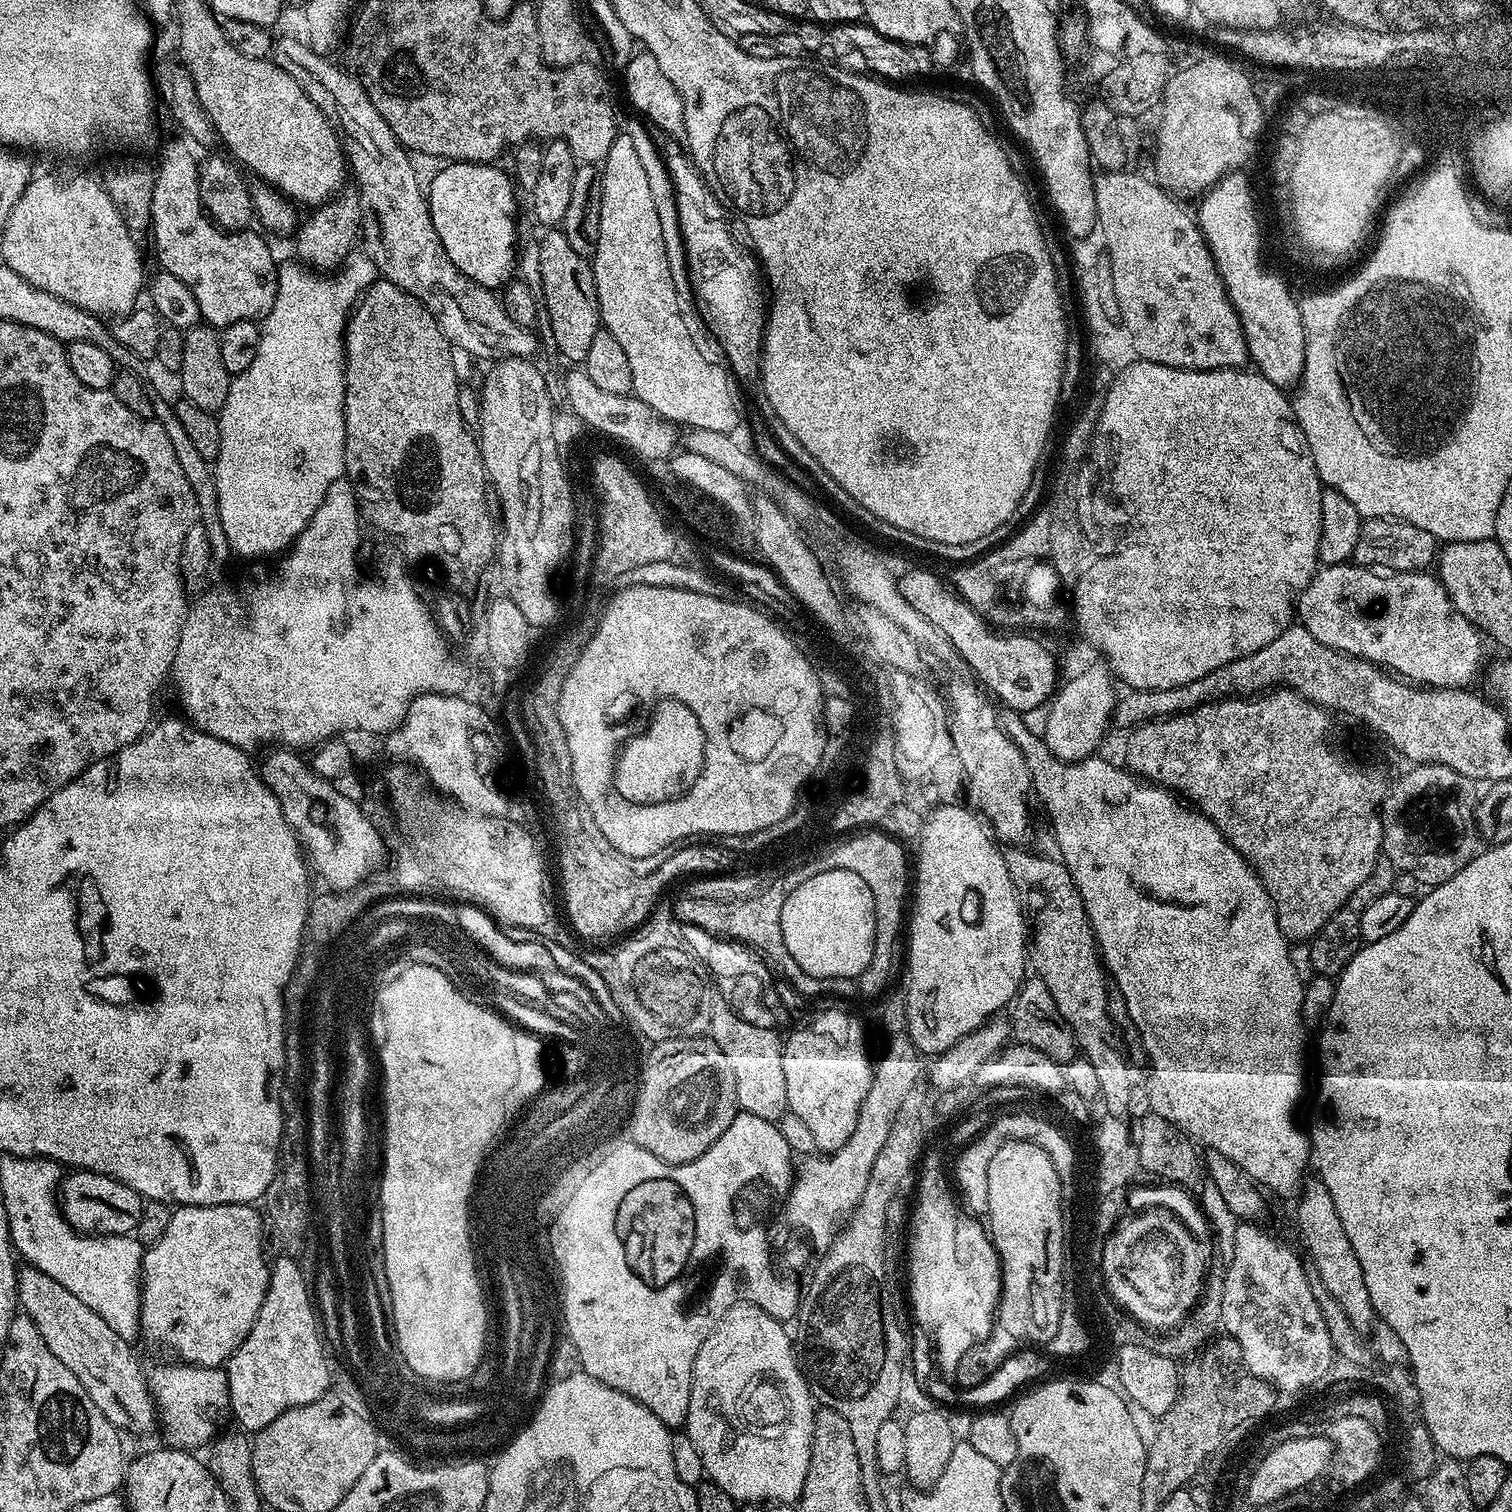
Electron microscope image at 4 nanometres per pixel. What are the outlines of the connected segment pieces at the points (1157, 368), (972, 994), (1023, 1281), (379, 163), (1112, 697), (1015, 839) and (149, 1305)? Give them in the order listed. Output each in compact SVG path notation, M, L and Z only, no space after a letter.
M1137 359L1124 371L1115 373L1106 391L1108 393L1103 393L1100 405L1104 424L1100 424L1100 440L1096 440L1096 452L1100 452L1100 456L1096 456L1096 464L1100 464L1100 472L1096 472L1096 492L1100 492L1100 496L1096 496L1094 511L1100 512L1108 524L1112 524L1112 520L1116 520L1116 524L1124 524L1124 532L1116 532L1116 540L1120 540L1120 556L1104 560L1104 564L1100 564L1100 572L1092 572L1084 584L1074 589L1076 624L1080 627L1079 635L1107 660L1108 667L1121 685L1128 684L1124 686L1132 690L1170 690L1174 686L1186 686L1186 682L1194 682L1198 678L1206 678L1206 674L1262 650L1262 646L1274 642L1274 638L1289 627L1302 590L1306 590L1318 571L1324 488L1310 454L1306 434L1296 421L1289 393L1274 386L1274 382L1261 372L1244 368L1199 372Z
M964 806L959 809L944 808L925 815L922 821L925 826L919 907L911 912L906 924L906 1035L912 1040L917 1053L924 1055L925 1052L928 1058L935 1058L950 1050L950 1046L966 1034L981 1028L985 1020L1003 1013L1015 1001L1016 993L1026 979L1026 917L1010 882L1004 853L992 845L993 837L975 811Z
M1025 1140L1003 1144L988 1171L986 1224L989 1229L996 1228L994 1247L1002 1273L998 1324L1010 1332L1013 1340L1029 1340L1032 1346L1047 1345L1058 1334L1063 1304L1065 1205L1059 1198L1056 1178L1048 1152Z
M408 154L375 156L374 166L356 172L354 184L361 200L367 255L376 264L377 273L402 290L422 286L470 286L472 279L450 262L438 238L438 230L434 230L428 197L422 184L420 188L411 159Z
M1092 668L1092 672L1088 672L1088 676L1075 676L1073 675L1068 681L1059 685L1058 691L1053 695L1050 703L1047 705L1046 713L1048 717L1044 720L1044 732L1042 731L1042 739L1044 745L1051 750L1051 752L1057 756L1059 760L1073 761L1073 760L1084 760L1087 756L1093 755L1097 751L1096 748L1100 744L1100 739L1104 736L1104 731L1107 730L1108 724L1110 728L1110 721L1112 720L1112 712L1116 708L1116 702L1118 699L1118 691L1116 692L1117 685L1114 683L1114 676L1104 676L1104 672L1100 672L1100 668Z
M956 680L948 690L946 689L947 714L952 717L956 746L962 746L962 757L968 768L969 777L962 780L962 784L966 789L966 796L976 798L975 802L978 802L978 807L975 811L983 817L987 827L997 837L1000 835L1005 840L1003 842L1005 845L1020 846L1024 844L1023 840L1028 836L1028 792L1030 796L1032 778L1028 774L1028 767L1016 744L1000 726L997 707L995 709L992 706L993 701L975 683L972 684L967 684L964 680Z
M186 1204L175 1209L176 1212L168 1220L168 1225L160 1232L160 1237L151 1245L147 1245L144 1261L140 1264L140 1326L139 1331L152 1344L161 1344L168 1352L173 1352L177 1361L186 1364L197 1364L199 1368L218 1368L227 1365L233 1354L242 1346L244 1339L258 1318L263 1299L266 1298L269 1261L262 1250L262 1236L248 1234L248 1208L244 1204L219 1204L218 1206L202 1206Z

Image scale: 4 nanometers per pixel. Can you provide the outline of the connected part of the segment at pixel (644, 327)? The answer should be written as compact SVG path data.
M618 134L614 138L614 146L610 146L610 154L606 154L602 162L601 222L596 253L590 260L600 307L600 322L602 328L609 331L622 346L630 366L631 391L639 400L646 402L650 410L685 429L701 428L709 434L732 434L740 424L737 385L728 368L705 362L682 323L682 314L678 314L678 297L674 294L674 281L670 279L666 246L662 246L662 226L658 226L658 213L654 210L654 201L650 199L650 186L642 167L644 159L634 137Z

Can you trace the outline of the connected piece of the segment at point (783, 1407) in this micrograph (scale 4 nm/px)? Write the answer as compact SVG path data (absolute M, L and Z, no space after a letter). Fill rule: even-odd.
M737 1302L733 1308L724 1312L724 1316L717 1322L716 1329L710 1334L710 1338L706 1338L706 1342L698 1350L698 1358L694 1358L690 1410L686 1425L688 1437L690 1442L694 1442L694 1447L698 1449L698 1454L702 1458L705 1477L713 1480L718 1486L722 1486L722 1490L726 1490L726 1494L730 1494L736 1501L744 1504L763 1505L765 1502L792 1504L799 1501L806 1482L806 1470L810 1470L810 1454L812 1453L817 1405L810 1398L808 1383L804 1380L805 1373L798 1363L798 1352L794 1347L793 1337L791 1340L784 1328L787 1327L781 1321L766 1314L766 1310L762 1310L756 1304Z

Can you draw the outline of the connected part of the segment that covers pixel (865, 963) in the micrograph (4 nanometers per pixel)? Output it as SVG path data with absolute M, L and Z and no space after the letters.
M830 868L802 882L782 906L786 950L811 976L852 982L868 971L874 954L874 894L854 870Z

